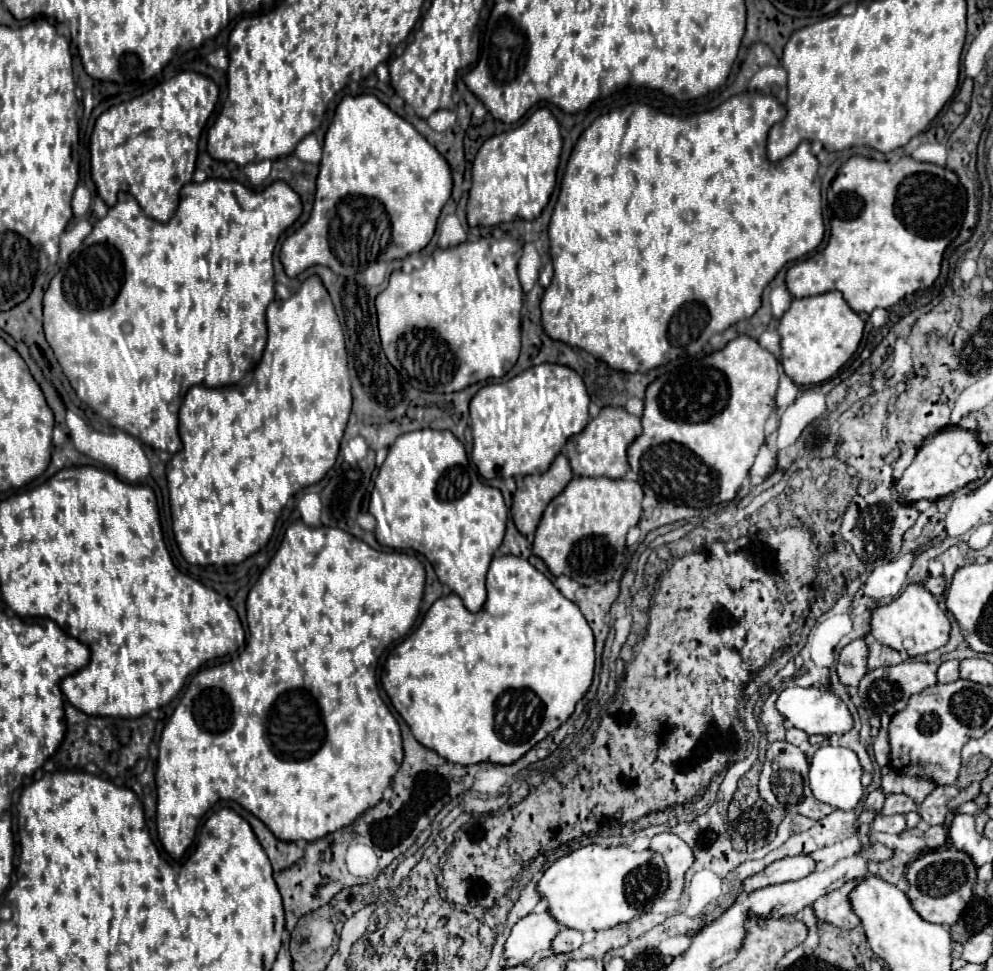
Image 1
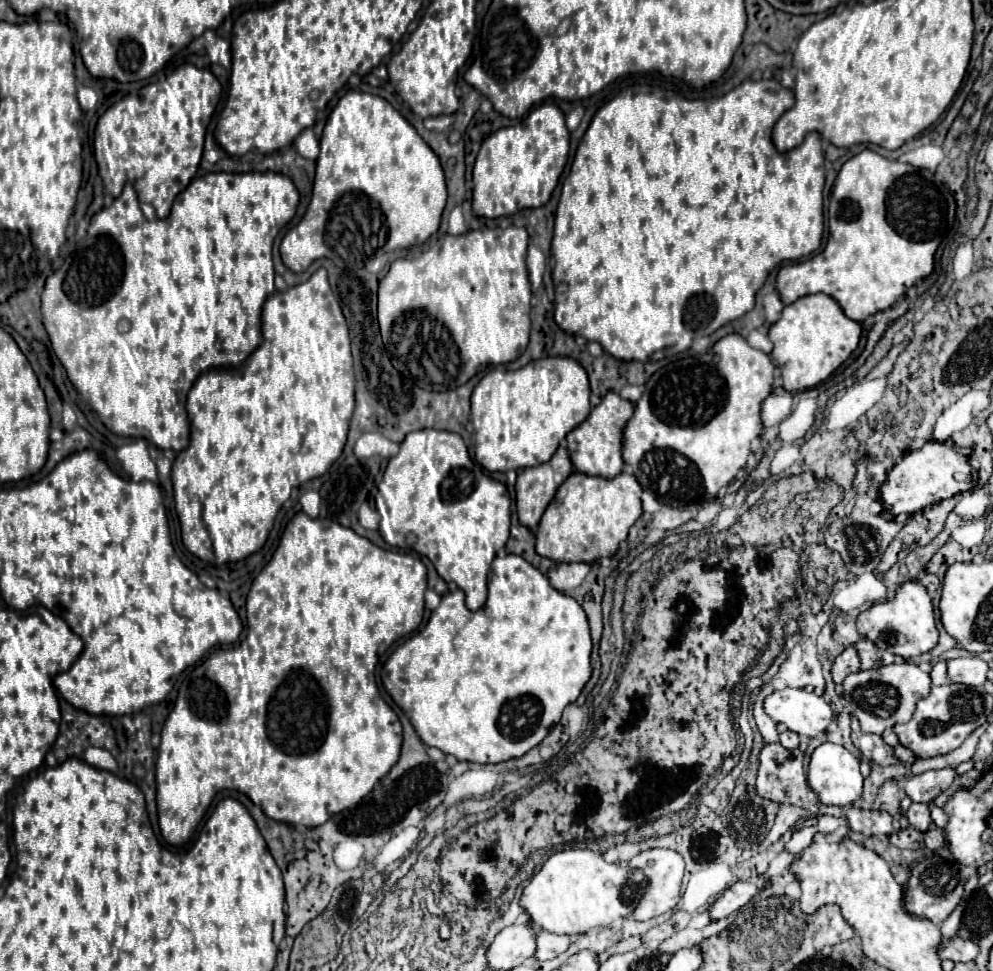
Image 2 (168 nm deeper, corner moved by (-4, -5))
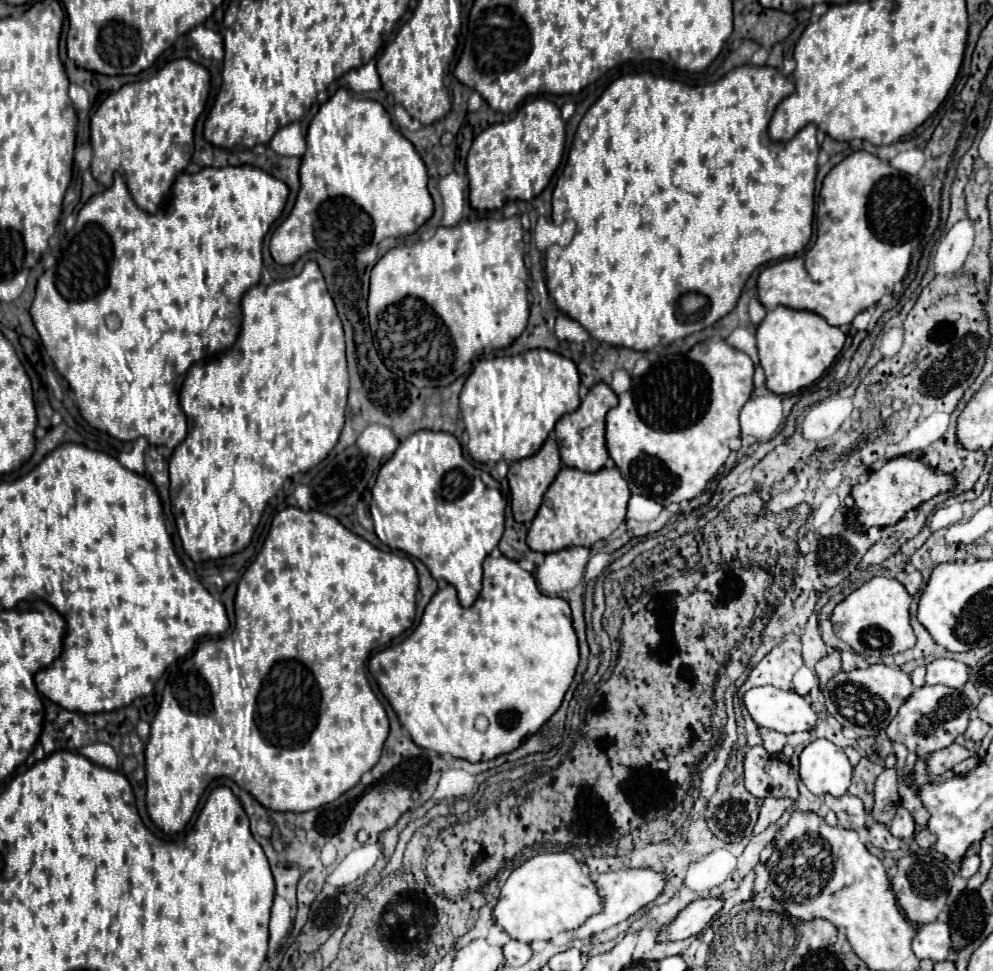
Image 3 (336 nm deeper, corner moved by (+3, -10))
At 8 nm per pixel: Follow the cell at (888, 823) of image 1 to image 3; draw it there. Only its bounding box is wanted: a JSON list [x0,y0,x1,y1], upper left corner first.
[824,794,866,830]

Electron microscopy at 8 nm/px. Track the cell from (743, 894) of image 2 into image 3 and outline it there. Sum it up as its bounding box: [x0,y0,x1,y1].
[664,898,724,940]

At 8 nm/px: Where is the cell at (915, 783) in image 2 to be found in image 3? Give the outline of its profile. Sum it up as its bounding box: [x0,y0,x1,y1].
[926,742,972,776]

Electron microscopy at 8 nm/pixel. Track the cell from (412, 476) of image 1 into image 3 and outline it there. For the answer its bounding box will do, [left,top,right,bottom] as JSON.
[369,430,507,608]

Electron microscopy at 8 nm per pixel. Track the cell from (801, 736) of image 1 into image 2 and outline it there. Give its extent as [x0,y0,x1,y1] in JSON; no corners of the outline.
[779,729,799,749]

